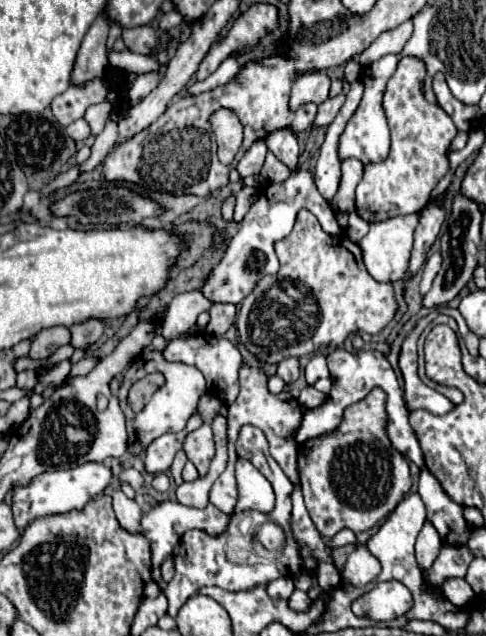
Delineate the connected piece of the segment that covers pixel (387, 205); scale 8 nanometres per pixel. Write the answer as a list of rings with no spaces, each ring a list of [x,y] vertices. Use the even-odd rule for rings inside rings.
[[[403,57],[395,75],[387,83],[383,109],[391,129],[391,151],[385,159],[387,163],[367,163],[363,179],[357,185],[357,213],[369,223],[419,213],[423,205],[427,205],[431,191],[449,173],[449,151],[457,129],[439,105],[425,101],[421,91],[423,77],[423,63],[413,57]]]

